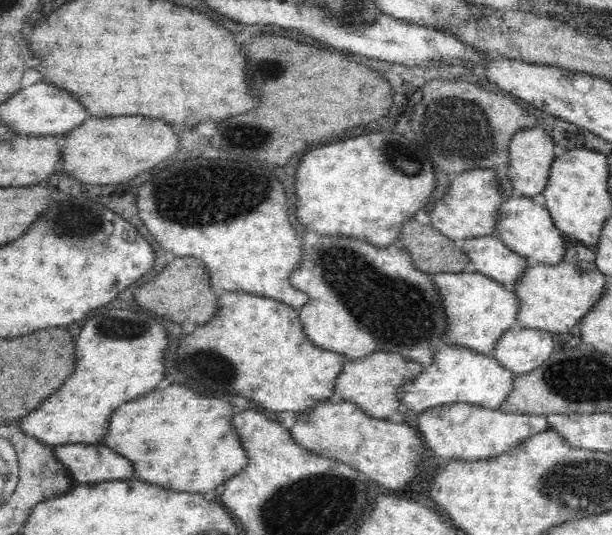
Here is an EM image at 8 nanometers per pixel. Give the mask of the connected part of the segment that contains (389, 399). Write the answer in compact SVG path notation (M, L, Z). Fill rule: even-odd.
M374 351L363 359L351 360L343 365L342 371L335 380L334 393L340 395L343 402L358 405L368 415L376 419L389 420L392 415L403 412L402 402L398 399L399 388L424 371L421 363L408 360L396 353Z

